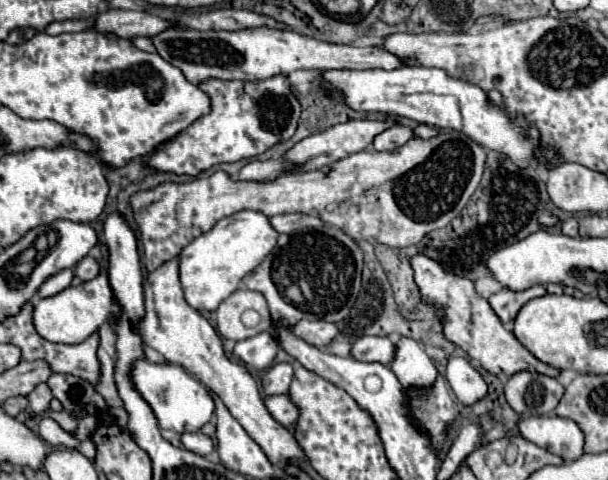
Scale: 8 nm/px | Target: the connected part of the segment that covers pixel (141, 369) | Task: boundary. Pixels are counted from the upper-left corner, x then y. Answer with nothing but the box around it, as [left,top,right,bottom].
[130,358,216,434]

